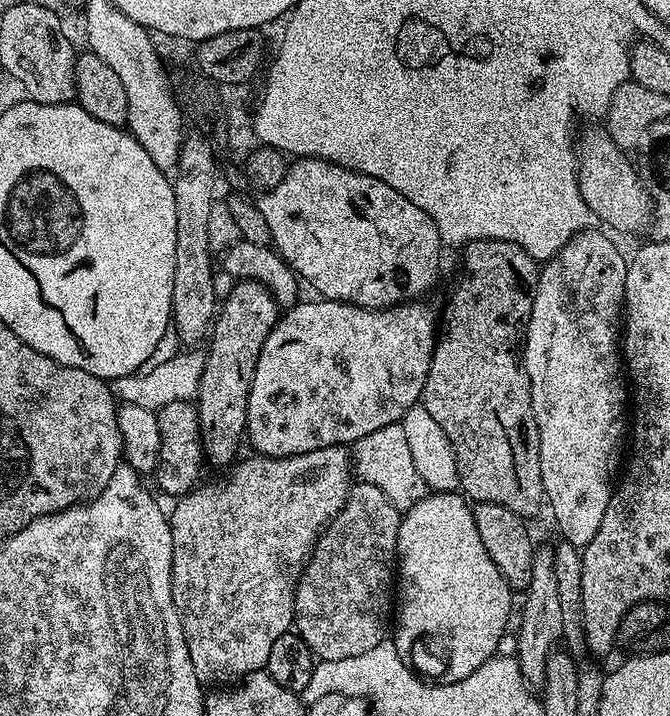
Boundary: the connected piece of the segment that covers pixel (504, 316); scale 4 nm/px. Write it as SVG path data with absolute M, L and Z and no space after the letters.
M470 240L463 245L464 269L460 272L460 285L456 288L456 293L448 300L448 309L442 312L442 331L436 341L436 349L430 362L430 374L426 374L426 386L422 397L422 407L430 410L430 418L442 426L442 431L446 433L446 438L450 438L450 446L454 450L454 458L458 466L458 478L463 495L469 501L476 504L497 504L506 506L506 510L514 510L514 514L531 518L540 512L540 507L545 507L544 487L542 486L542 466L540 465L540 443L538 442L538 426L532 413L532 399L530 398L530 382L524 369L524 361L521 356L524 333L530 314L532 313L532 296L524 293L524 284L520 280L528 279L535 281L538 276L537 261L532 256L522 250L514 242L502 242L501 240Z

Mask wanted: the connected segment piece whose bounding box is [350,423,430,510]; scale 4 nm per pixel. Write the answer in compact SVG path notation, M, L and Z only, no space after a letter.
M399 424L382 426L374 430L374 434L363 436L350 448L350 464L355 475L363 483L378 486L390 498L390 502L401 510L415 506L423 496L429 495L429 488L422 478L418 478L418 470L414 470L414 462L410 455L410 445L406 443L406 430Z

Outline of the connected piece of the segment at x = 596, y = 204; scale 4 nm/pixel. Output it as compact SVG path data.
M607 131L588 132L578 140L578 167L576 177L582 198L597 221L601 220L613 233L640 232L649 227L652 218L652 200L640 181L633 161L626 157Z

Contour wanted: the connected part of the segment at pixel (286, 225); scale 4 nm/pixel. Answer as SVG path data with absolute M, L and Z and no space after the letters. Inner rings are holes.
M300 158L289 163L288 173L284 175L282 182L278 182L278 186L274 186L268 192L263 193L259 199L258 207L262 210L262 218L266 218L266 226L270 226L272 244L278 255L292 267L293 272L307 287L309 284L316 291L316 294L319 294L323 299L340 300L344 304L359 304L377 310L393 308L395 304L412 302L423 297L420 295L436 280L436 271L440 268L442 245L440 235L430 218L430 214L418 210L418 206L414 206L414 202L410 202L410 198L398 194L398 190L386 186L386 182L382 182L378 178L370 178L361 172L353 172L351 168L344 168L341 164L331 164L329 160Z

